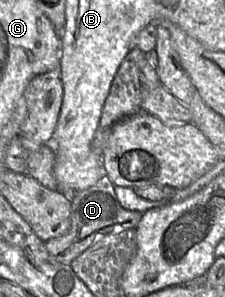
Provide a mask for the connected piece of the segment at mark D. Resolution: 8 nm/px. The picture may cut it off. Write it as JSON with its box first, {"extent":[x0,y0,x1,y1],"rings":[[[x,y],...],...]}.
{"extent":[45,176,143,264],"rings":[[[103,176],[95,185],[80,191],[72,200],[71,224],[68,232],[45,242],[48,254],[63,264],[71,262],[83,253],[98,236],[124,229],[136,229],[143,216],[142,212],[124,209],[115,194],[115,185]]]}

